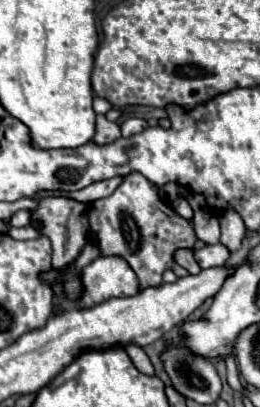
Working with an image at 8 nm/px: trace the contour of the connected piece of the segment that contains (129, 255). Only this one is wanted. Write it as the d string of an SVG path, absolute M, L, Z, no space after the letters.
M142 174L124 176L122 186L118 186L112 196L90 204L88 220L90 230L98 240L100 256L124 258L138 276L138 290L146 290L148 286L162 286L162 272L176 264L174 254L180 248L194 250L196 242L192 222L182 218L166 200L162 200L158 196L158 188L152 186L152 182L148 182Z

